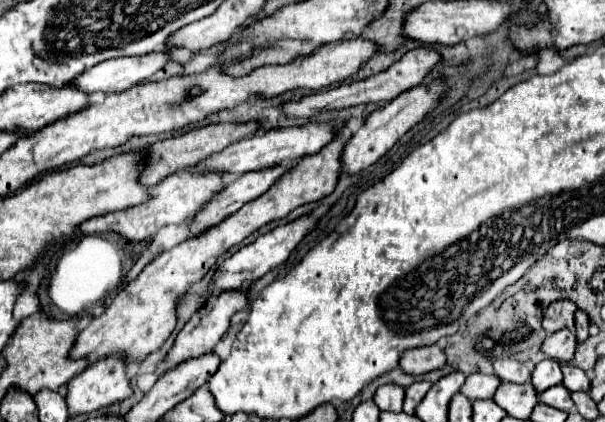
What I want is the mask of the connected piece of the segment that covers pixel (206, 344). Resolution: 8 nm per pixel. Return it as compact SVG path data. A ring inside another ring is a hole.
M241 289L225 291L225 293L221 293L219 297L211 299L209 303L205 303L205 305L189 319L189 323L179 331L179 335L177 335L177 339L175 339L175 345L171 347L171 351L169 351L169 355L167 355L167 359L165 359L165 363L161 363L161 365L157 367L157 373L163 373L163 371L171 369L171 367L175 367L177 363L181 363L181 361L185 361L185 359L191 359L191 357L199 357L199 355L203 355L203 353L209 353L209 351L215 347L215 343L223 337L223 333L229 329L231 317L233 317L237 311L245 311L247 307L249 307L247 291L241 291Z

